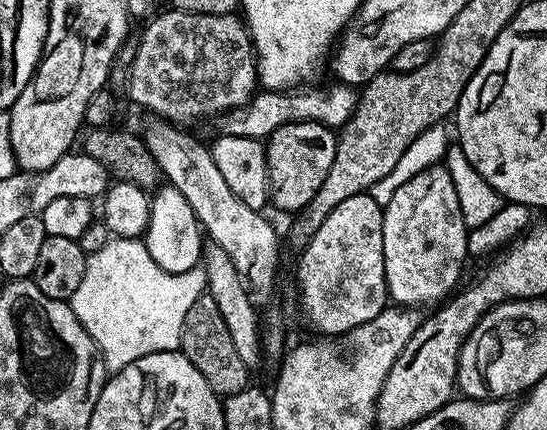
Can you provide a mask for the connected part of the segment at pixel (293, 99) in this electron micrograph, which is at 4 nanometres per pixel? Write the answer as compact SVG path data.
M331 83L325 89L301 87L287 91L260 91L251 97L243 109L229 109L219 118L219 132L226 137L267 139L278 127L290 123L313 121L333 131L339 130L354 115L358 93L353 86Z

